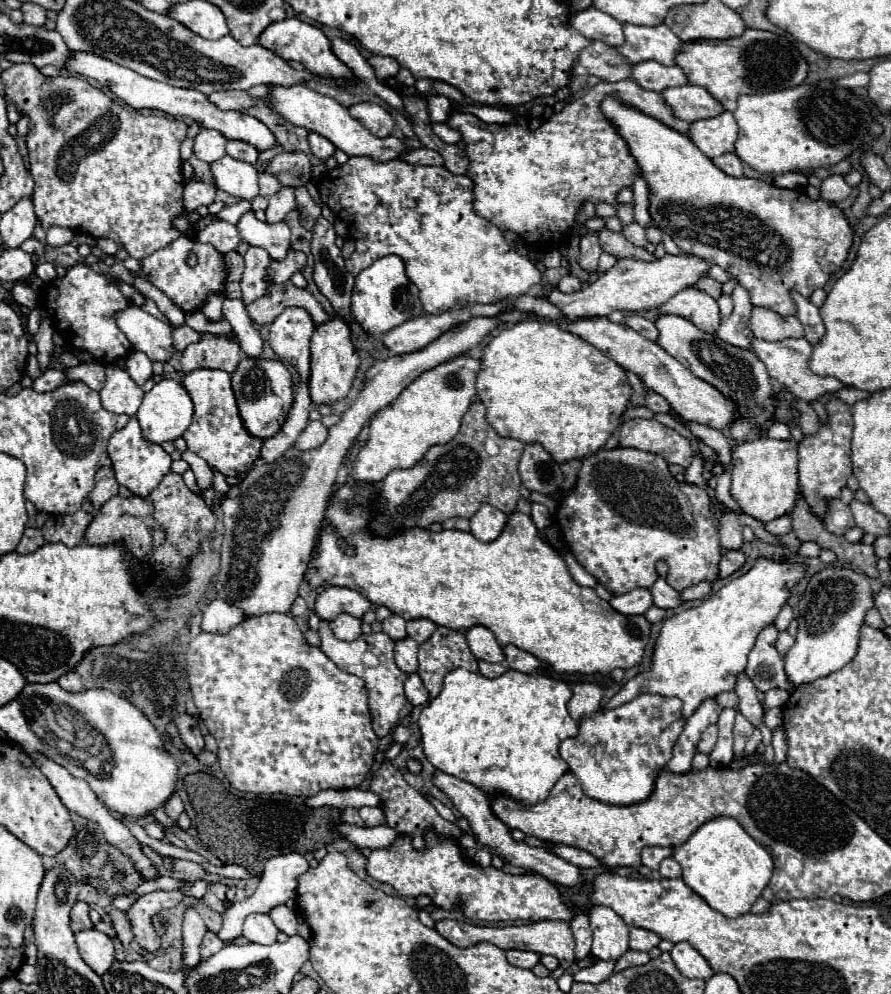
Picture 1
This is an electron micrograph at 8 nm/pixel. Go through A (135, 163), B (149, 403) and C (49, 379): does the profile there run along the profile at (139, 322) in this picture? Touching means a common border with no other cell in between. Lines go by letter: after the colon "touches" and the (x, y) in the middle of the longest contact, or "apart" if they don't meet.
A: apart
B: apart
C: apart

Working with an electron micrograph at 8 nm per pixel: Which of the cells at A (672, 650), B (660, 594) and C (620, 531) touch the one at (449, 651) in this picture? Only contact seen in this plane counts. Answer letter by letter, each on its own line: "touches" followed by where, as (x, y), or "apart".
A: apart
B: apart
C: apart

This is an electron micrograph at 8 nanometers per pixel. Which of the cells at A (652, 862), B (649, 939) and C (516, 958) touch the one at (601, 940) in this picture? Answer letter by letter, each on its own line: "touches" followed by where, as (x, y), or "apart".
A: apart
B: touches (629, 937)
C: apart

